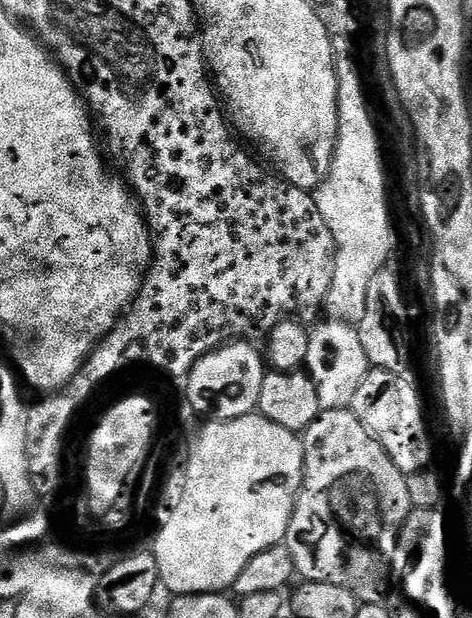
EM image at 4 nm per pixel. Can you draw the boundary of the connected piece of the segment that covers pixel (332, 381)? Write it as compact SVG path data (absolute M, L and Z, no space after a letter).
M338 318L327 320L310 329L305 365L308 375L317 386L318 404L322 411L350 407L358 387L371 369L358 327Z

